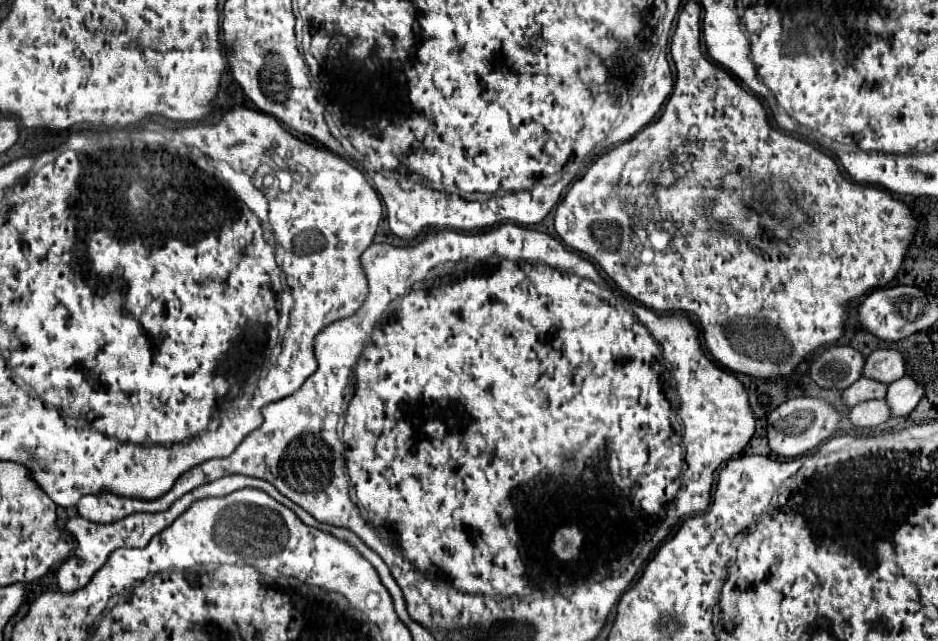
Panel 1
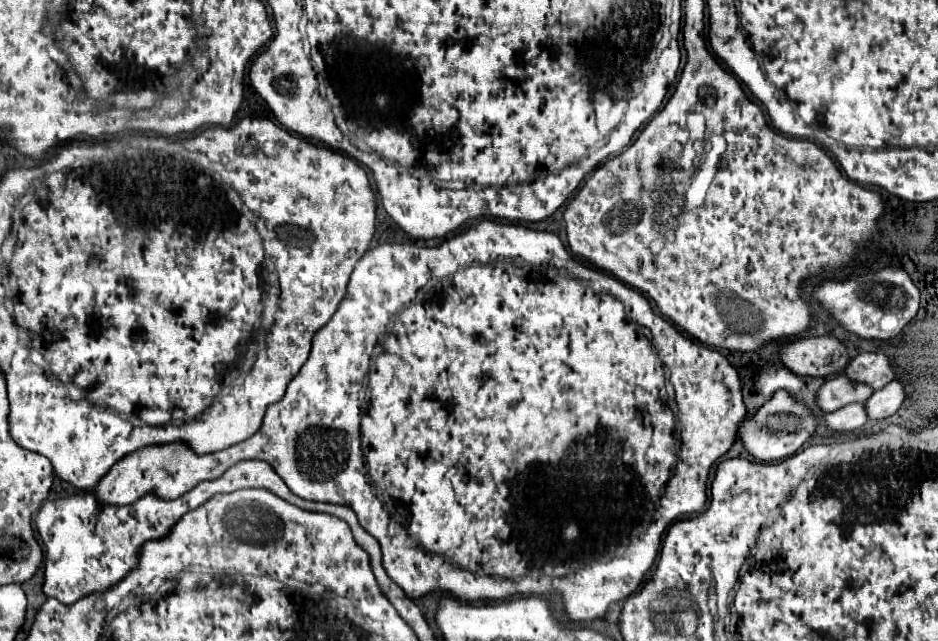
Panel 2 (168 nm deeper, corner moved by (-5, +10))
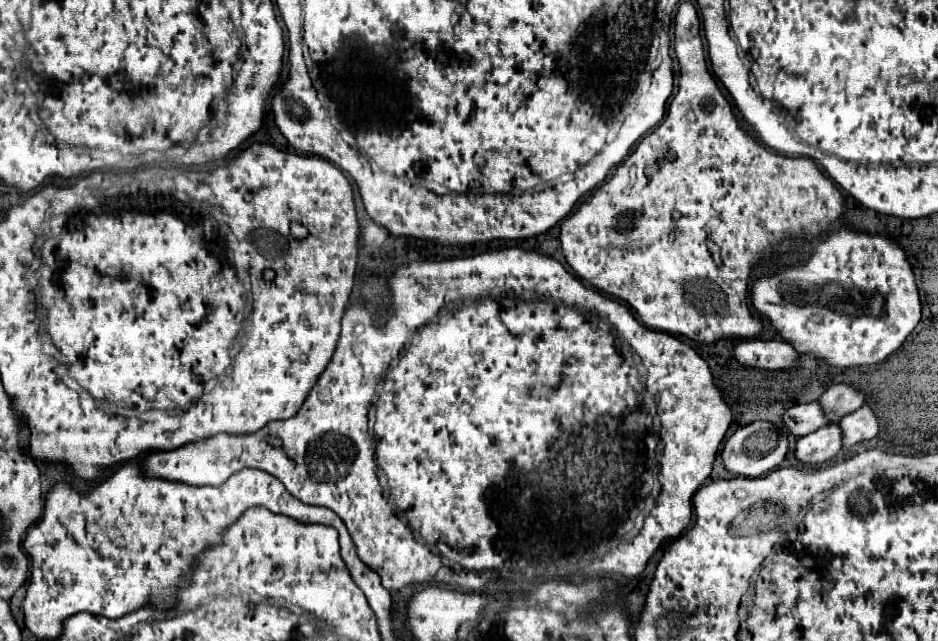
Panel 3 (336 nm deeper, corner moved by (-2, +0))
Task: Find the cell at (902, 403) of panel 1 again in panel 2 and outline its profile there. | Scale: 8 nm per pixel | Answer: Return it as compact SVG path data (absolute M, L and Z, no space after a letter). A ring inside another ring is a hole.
M894 379L890 385L874 391L870 399L864 403L864 407L868 419L876 421L894 415L902 403L904 403L904 387Z

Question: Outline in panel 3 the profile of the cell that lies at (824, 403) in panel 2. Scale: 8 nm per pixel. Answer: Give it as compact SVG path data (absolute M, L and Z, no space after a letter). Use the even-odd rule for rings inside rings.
M811 401L811 403L793 405L783 415L783 421L793 435L803 437L803 435L807 435L807 433L811 433L823 425L829 425L831 417L825 413L825 409L821 407L819 401Z

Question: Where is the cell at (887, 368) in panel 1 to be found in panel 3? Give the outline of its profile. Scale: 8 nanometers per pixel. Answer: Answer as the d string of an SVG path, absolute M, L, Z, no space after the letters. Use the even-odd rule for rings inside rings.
M835 383L821 395L821 405L831 413L833 421L839 421L843 415L859 409L865 401L867 393L847 383Z

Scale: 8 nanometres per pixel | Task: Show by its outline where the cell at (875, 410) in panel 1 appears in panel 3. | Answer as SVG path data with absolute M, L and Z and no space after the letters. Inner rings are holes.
M839 423L825 425L797 441L795 457L803 463L825 463L827 459L835 457L843 445L843 429Z

